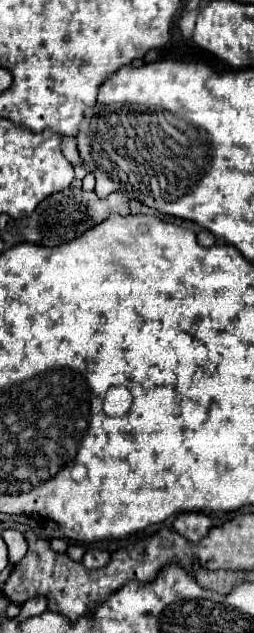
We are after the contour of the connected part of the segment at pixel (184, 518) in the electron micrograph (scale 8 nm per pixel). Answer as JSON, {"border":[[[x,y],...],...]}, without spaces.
{"border":[[[185,512],[175,518],[173,528],[185,540],[197,542],[197,540],[201,540],[201,536],[205,536],[205,532],[209,532],[211,518],[205,514],[197,514],[197,512]]]}

